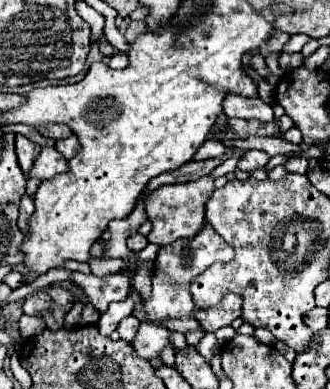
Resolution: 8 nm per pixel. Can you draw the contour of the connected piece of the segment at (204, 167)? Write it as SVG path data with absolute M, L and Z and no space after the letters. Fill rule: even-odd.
M232 149L226 151L226 155L220 155L220 157L214 157L214 159L206 159L206 161L188 161L184 163L180 169L174 169L174 171L166 171L158 177L154 177L146 189L146 193L142 195L142 201L148 197L148 193L152 193L154 189L158 189L160 185L168 185L168 183L186 183L186 181L194 181L194 179L200 179L202 175L208 175L216 165L220 165L222 161L226 161L228 157L232 157Z

